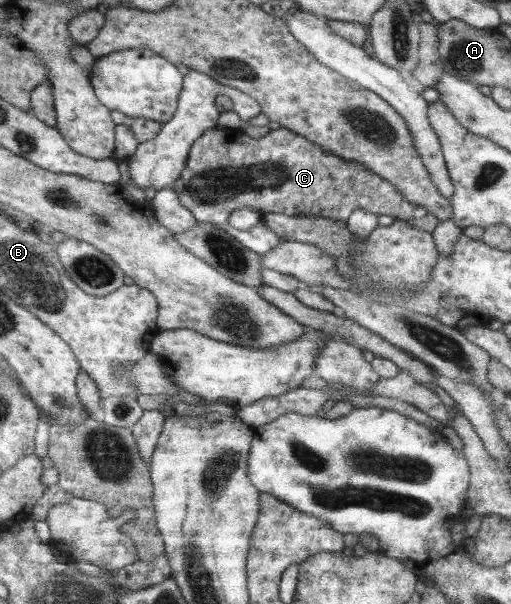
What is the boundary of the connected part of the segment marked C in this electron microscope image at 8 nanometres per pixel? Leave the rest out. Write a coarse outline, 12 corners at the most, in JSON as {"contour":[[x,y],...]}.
{"contour":[[284,127],[205,130],[171,187],[197,221],[244,207],[345,222],[426,208]]}

